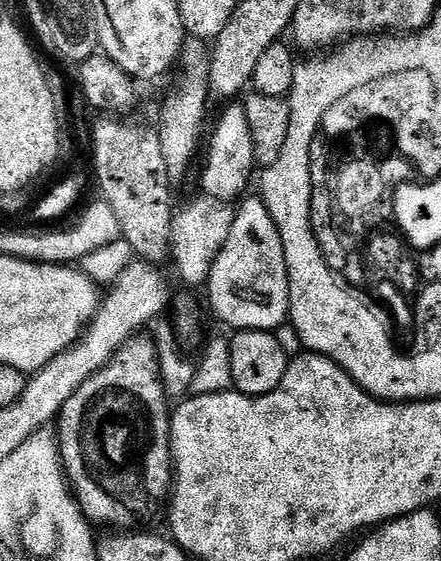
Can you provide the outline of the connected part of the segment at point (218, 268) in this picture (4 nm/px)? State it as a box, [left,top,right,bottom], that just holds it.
[206,196,291,332]

